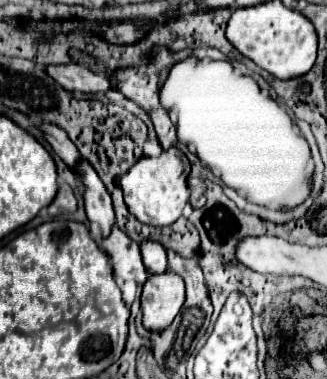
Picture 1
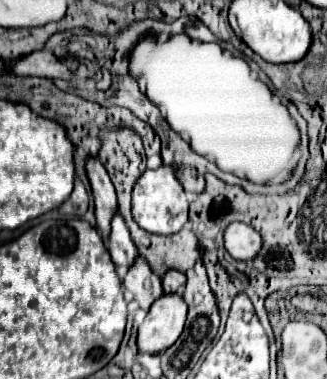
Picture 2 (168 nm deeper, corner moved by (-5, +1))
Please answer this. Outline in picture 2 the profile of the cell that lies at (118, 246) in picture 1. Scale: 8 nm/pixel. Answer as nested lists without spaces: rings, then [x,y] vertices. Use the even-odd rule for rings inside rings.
[[[139,257],[135,261],[135,265],[127,271],[127,275],[123,279],[123,287],[125,287],[125,291],[131,293],[131,297],[145,311],[149,311],[153,301],[163,295],[161,279],[157,279],[157,275],[149,269],[149,265],[145,263],[143,257]]]

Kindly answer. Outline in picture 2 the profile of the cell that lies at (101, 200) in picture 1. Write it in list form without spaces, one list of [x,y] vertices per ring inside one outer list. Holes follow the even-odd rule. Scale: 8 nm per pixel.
[[[115,215],[113,217],[113,223],[111,223],[111,235],[109,235],[109,241],[107,241],[107,249],[111,253],[111,259],[117,267],[123,267],[123,269],[129,269],[129,265],[133,265],[133,261],[137,261],[137,247],[133,245],[131,241],[131,235],[123,223],[123,217],[121,215]]]

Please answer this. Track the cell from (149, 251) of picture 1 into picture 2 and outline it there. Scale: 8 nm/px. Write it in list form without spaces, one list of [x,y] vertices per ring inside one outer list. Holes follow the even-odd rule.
[[[167,271],[167,275],[163,277],[163,289],[165,293],[175,293],[179,287],[185,285],[185,275],[179,271]]]

